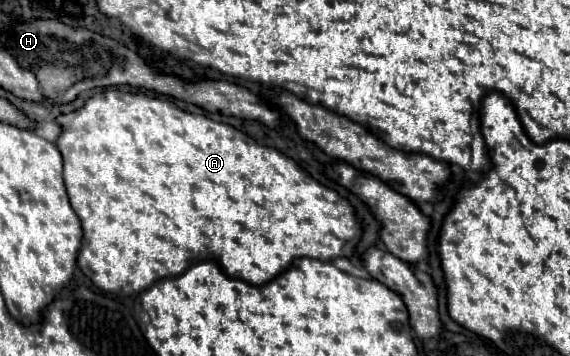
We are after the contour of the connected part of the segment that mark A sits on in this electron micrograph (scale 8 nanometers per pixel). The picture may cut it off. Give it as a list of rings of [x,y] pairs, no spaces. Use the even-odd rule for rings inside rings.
[[[107,88],[107,90],[101,90],[95,96],[91,96],[79,110],[69,112],[69,114],[59,114],[57,124],[63,130],[57,138],[57,148],[65,162],[65,186],[67,186],[69,202],[83,226],[83,242],[81,242],[81,250],[77,254],[77,266],[101,290],[139,294],[139,292],[147,290],[153,282],[157,282],[161,278],[169,278],[169,276],[179,276],[189,266],[193,266],[197,262],[205,262],[205,260],[213,260],[213,262],[221,264],[221,268],[231,278],[239,278],[239,280],[259,286],[259,284],[273,280],[283,270],[287,270],[293,258],[309,256],[309,258],[329,262],[339,256],[349,256],[361,236],[361,228],[357,224],[357,218],[355,218],[349,202],[343,200],[337,192],[333,192],[333,190],[321,186],[317,180],[313,180],[291,158],[279,154],[273,148],[257,144],[253,138],[235,130],[229,124],[221,124],[207,116],[185,112],[169,100],[161,100],[155,96],[141,94],[141,92],[121,92],[115,88]]]

